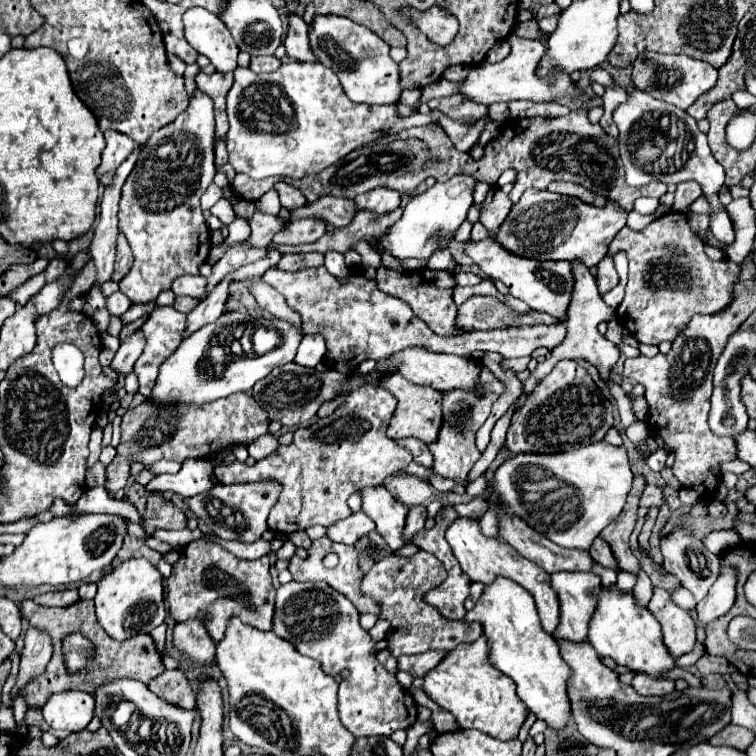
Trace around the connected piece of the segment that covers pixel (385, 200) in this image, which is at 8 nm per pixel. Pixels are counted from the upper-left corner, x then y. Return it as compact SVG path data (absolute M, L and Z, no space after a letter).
M383 187L355 197L357 209L371 211L371 213L377 213L377 215L385 215L385 213L395 211L399 207L399 203L401 203L399 193L395 193L393 189L383 189Z

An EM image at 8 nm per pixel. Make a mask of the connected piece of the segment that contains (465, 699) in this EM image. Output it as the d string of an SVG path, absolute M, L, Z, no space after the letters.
M479 637L473 643L461 643L451 649L435 669L425 673L423 691L439 707L453 713L461 729L477 729L501 741L517 737L527 717L527 707L515 693L515 683L487 661L485 637Z

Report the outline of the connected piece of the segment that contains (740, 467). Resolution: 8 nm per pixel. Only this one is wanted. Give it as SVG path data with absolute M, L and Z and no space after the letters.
M736 459L735 461L722 463L720 469L722 472L731 471L740 475L750 470L751 466L748 463Z

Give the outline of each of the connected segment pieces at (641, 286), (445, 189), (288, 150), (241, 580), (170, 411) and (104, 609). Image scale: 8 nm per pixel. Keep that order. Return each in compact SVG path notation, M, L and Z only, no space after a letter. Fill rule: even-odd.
M667 213L661 219L653 221L643 231L633 231L627 225L611 241L611 255L615 251L625 251L629 257L629 283L625 287L625 299L617 307L617 319L621 325L639 341L649 345L659 345L661 341L673 341L679 329L695 313L719 313L731 303L733 283L739 277L739 265L731 261L711 261L703 253L703 243L691 233L687 217L683 213ZM675 249L681 249L683 255L675 255Z
M455 175L445 183L435 183L421 195L411 197L403 211L403 217L379 239L379 245L393 257L421 257L427 259L437 247L449 245L455 229L465 221L467 209L473 205L475 179L471 175Z
M289 61L283 63L277 71L261 75L253 73L251 69L239 67L235 69L235 83L229 91L227 107L229 133L225 137L225 143L229 151L229 163L237 173L245 173L253 179L265 179L271 175L301 179L307 175L315 175L321 173L321 169L325 169L327 165L333 165L335 161L343 159L347 153L351 153L351 149L357 149L359 145L367 145L381 137L393 137L405 129L431 123L431 117L423 113L411 113L407 117L401 117L397 111L397 103L359 105L349 101L339 85L335 71L321 65L319 61Z
M191 541L179 561L173 565L173 573L167 579L167 607L173 621L187 621L199 617L215 641L221 641L227 619L231 615L241 617L255 629L269 631L275 605L275 587L269 575L269 557L255 561L237 559L219 545L205 541Z
M235 393L231 397L225 399L215 399L213 403L203 405L203 409L195 409L195 407L155 407L151 403L141 403L135 409L129 409L123 417L121 417L121 441L117 445L117 455L113 459L111 465L107 465L107 489L111 493L117 493L119 489L123 489L127 485L127 479L131 477L131 465L143 463L143 465L151 465L155 461L161 459L169 459L169 461L185 461L185 459L201 459L201 457L213 457L213 453L217 449L223 449L227 445L249 445L255 437L265 435L267 433L267 413L257 405L257 401L253 397L249 397L247 393Z
M125 559L115 563L115 569L97 581L97 595L93 601L99 623L117 641L153 631L167 615L163 607L163 577L147 559Z

